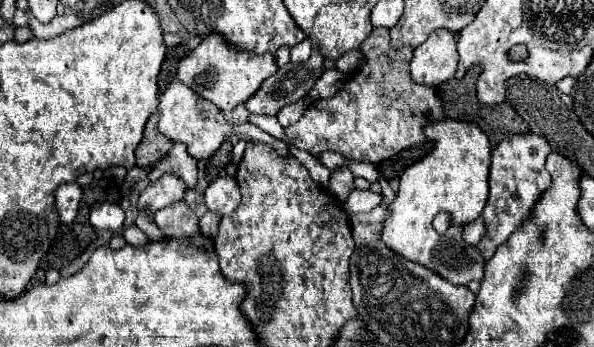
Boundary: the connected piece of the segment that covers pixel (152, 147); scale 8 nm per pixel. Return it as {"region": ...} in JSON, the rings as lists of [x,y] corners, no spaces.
{"region":[[[153,114],[143,130],[143,140],[135,150],[135,158],[137,158],[137,166],[139,168],[149,168],[153,166],[157,160],[161,160],[163,156],[169,154],[173,142],[165,140],[159,132],[157,132],[157,120],[159,114]]]}

